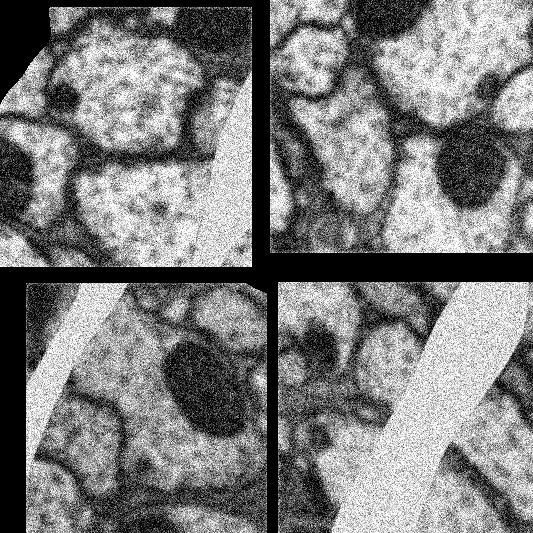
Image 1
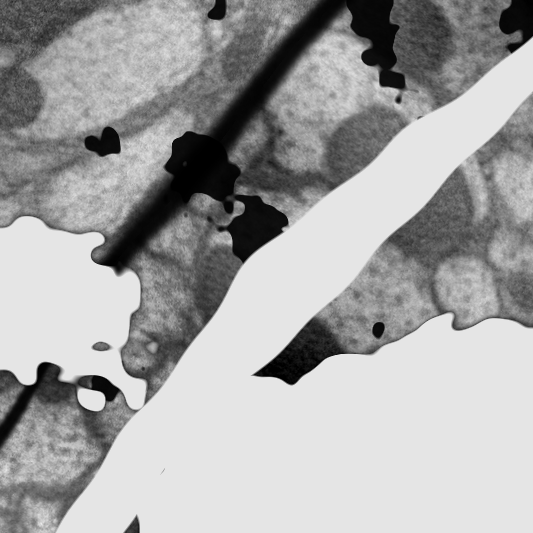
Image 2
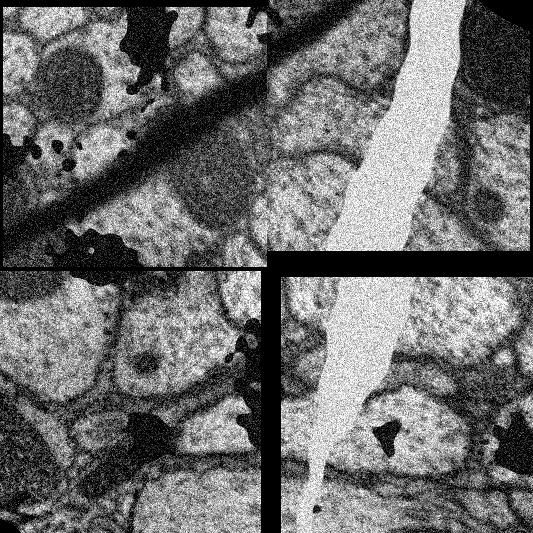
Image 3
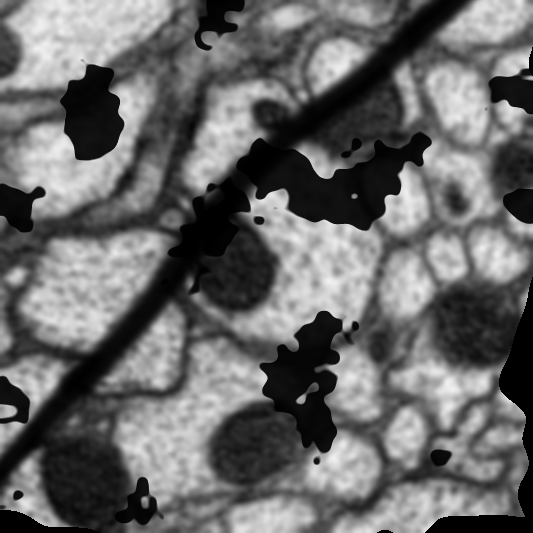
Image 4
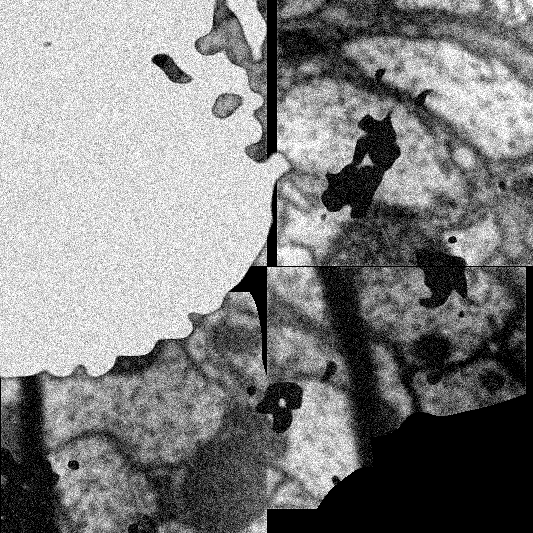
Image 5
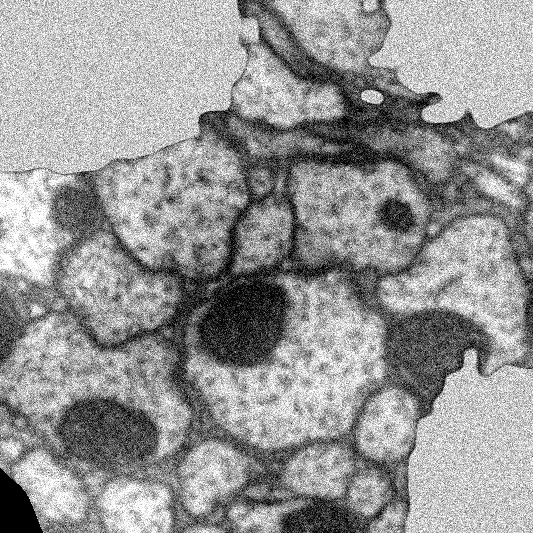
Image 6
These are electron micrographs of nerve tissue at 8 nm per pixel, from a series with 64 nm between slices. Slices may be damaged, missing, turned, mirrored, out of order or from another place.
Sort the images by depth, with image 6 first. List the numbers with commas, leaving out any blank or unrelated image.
6, 4, 2, 3, 1, 5

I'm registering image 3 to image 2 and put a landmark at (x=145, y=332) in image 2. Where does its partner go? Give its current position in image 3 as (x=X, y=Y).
(x=312, y=184)

